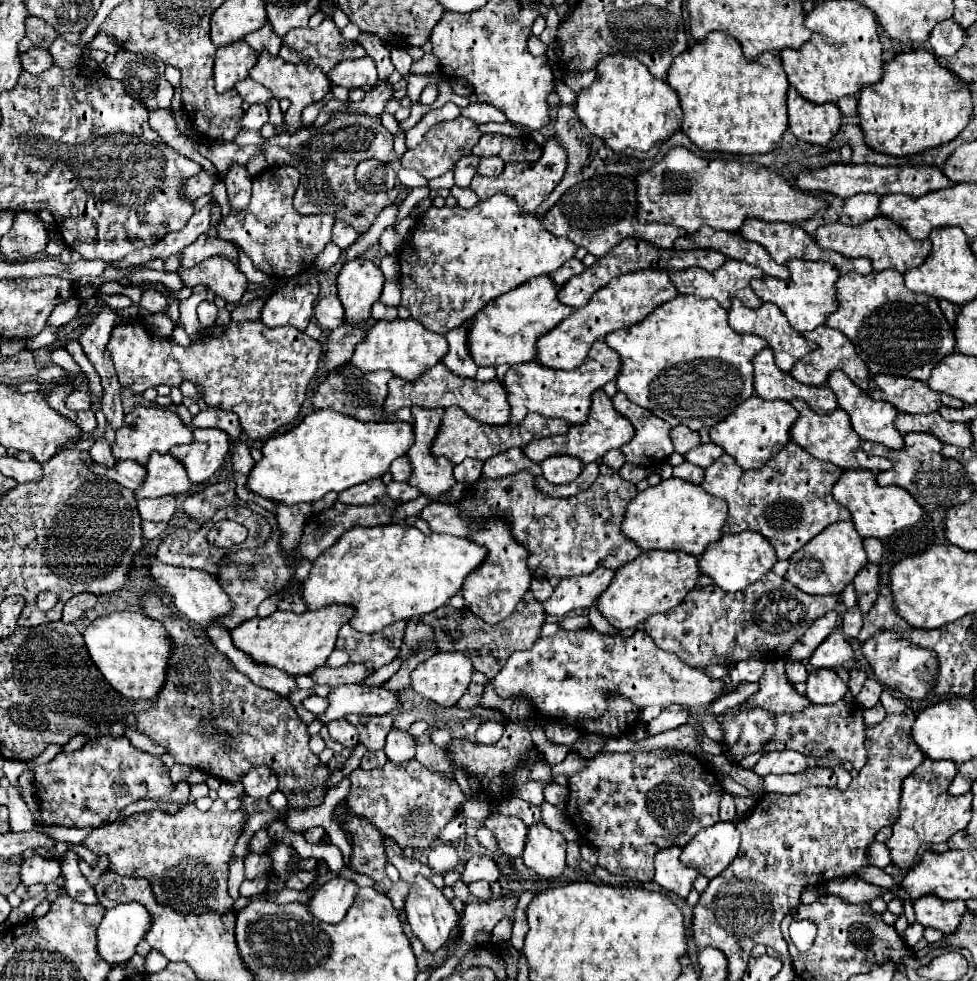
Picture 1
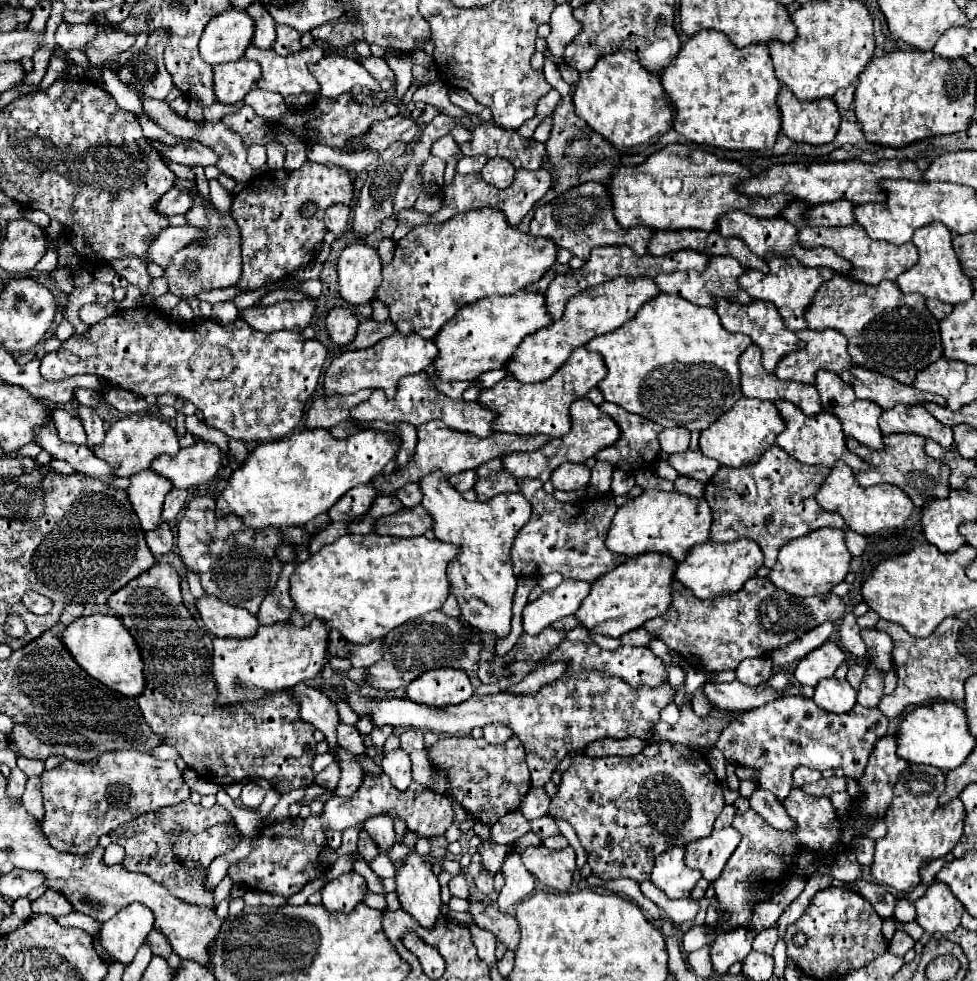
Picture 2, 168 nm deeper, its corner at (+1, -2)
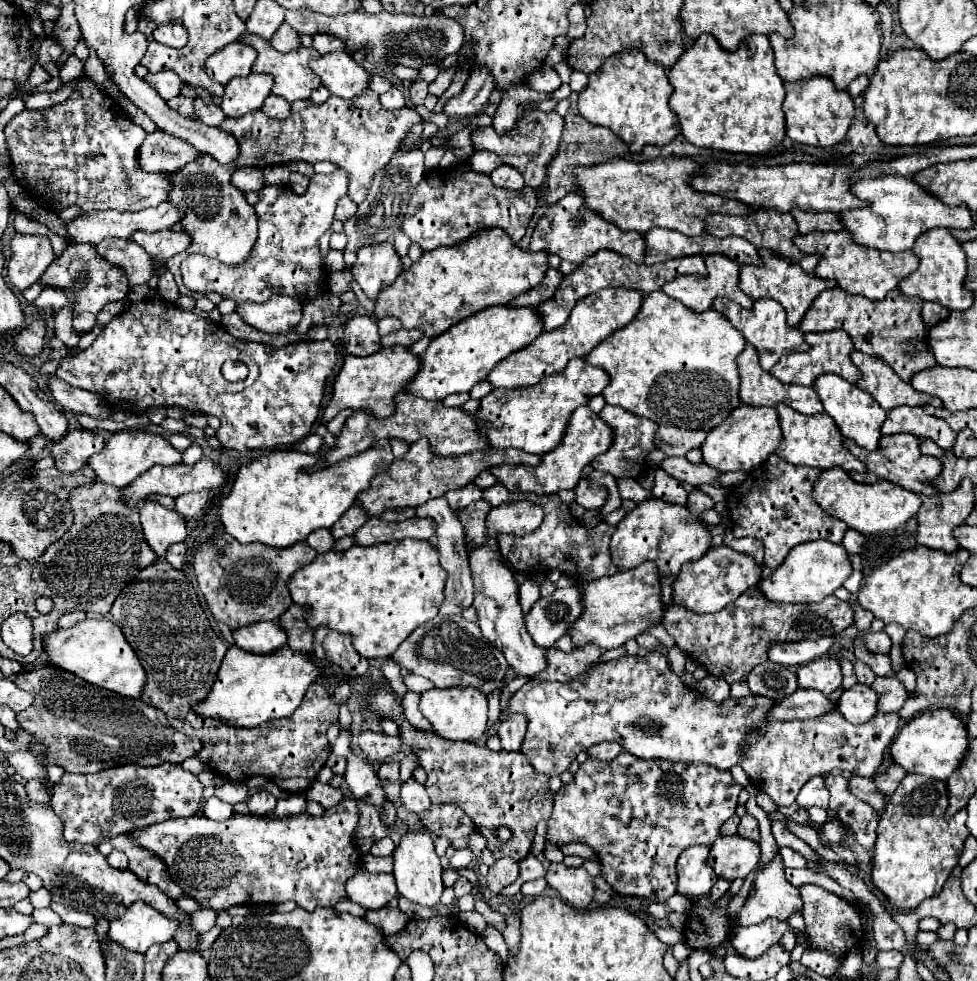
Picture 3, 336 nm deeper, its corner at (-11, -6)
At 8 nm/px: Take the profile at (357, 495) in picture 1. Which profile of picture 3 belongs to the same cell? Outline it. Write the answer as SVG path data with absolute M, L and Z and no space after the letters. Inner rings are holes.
M352 506L352 508L340 518L340 522L336 522L336 526L330 528L330 534L332 534L334 538L352 536L366 520L368 520L366 512L364 512L360 506Z

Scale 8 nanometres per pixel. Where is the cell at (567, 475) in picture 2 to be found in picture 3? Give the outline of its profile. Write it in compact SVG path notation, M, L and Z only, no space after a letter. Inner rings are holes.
M586 478L580 480L574 490L576 490L576 502L586 510L600 510L608 498L608 490L588 482Z

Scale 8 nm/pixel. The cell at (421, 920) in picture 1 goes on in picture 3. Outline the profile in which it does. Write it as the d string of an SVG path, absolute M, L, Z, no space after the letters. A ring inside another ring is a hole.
M406 832L400 838L400 844L394 848L394 878L396 878L396 886L398 892L422 906L436 906L440 902L440 894L444 890L442 884L442 866L440 866L440 858L434 852L434 842L432 836L428 832Z

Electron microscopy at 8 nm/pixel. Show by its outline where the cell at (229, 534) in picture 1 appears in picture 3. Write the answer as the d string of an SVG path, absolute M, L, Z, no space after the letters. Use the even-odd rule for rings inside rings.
M216 530L216 534L194 554L194 574L212 616L218 622L224 622L230 630L236 630L262 620L276 620L284 614L292 604L286 588L288 578L294 570L310 564L314 556L316 551L306 542L298 542L288 550L272 550L270 546L260 544L240 546L234 538L228 538L224 530Z

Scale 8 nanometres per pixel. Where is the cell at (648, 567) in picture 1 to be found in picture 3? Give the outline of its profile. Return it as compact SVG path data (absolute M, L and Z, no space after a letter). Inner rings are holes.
M644 562L632 570L620 570L614 576L604 576L600 580L582 584L580 594L582 614L568 630L574 648L582 648L586 644L596 644L602 650L618 648L626 640L636 638L646 628L660 624L660 576L654 562Z

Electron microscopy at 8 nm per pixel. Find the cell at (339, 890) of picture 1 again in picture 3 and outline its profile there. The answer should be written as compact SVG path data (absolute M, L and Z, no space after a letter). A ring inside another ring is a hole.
M366 870L356 872L346 884L348 898L364 908L382 908L398 896L392 874L372 874Z

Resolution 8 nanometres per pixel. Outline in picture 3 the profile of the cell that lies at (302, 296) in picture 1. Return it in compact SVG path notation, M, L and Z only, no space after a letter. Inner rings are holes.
M274 294L270 300L262 302L262 304L256 304L256 302L240 302L236 306L236 312L252 328L256 328L260 332L270 332L270 334L290 332L300 322L300 318L302 318L302 306L300 306L300 302L294 300L294 298L290 298L290 296L280 296L280 294Z

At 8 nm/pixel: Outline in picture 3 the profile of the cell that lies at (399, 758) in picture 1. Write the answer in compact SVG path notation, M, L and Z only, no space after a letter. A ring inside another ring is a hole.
M414 778L402 784L400 802L408 812L414 812L414 814L422 814L424 810L430 810L430 798L426 794L426 788L418 784Z

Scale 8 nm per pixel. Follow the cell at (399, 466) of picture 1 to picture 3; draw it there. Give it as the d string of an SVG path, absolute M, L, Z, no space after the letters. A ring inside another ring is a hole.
M444 496L429 500L416 508L416 514L420 518L432 518L436 522L436 536L438 536L438 556L440 566L448 572L446 586L444 586L444 602L440 606L442 616L454 616L462 614L464 608L470 608L474 602L474 586L472 586L472 574L468 566L468 554L464 546L464 528L458 520L458 516L450 510L450 506Z

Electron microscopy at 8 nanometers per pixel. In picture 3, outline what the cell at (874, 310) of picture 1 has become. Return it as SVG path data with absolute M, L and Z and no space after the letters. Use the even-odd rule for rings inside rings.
M840 288L824 290L816 302L808 308L808 314L804 314L800 328L802 332L826 332L842 328L848 332L848 336L854 342L854 348L884 360L904 382L910 382L912 374L936 366L934 356L930 354L930 348L926 344L926 324L920 318L922 300L904 296L898 288L892 290L884 300L872 302L864 296L852 296L846 294Z

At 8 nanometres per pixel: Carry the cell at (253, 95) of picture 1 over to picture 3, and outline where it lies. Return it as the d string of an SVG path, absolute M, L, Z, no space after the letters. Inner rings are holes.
M268 96L264 106L262 106L262 112L268 116L268 118L278 118L278 120L284 120L288 118L290 114L290 104L284 100L284 98L278 98L278 96Z

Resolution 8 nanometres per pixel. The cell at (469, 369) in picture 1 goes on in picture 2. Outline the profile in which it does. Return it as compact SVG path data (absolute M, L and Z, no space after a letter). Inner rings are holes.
M436 378L436 388L450 398L460 398L468 386L470 382L440 382L440 378Z

